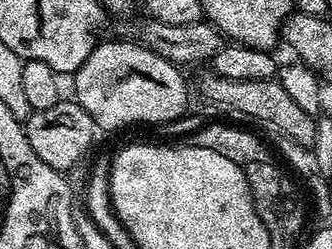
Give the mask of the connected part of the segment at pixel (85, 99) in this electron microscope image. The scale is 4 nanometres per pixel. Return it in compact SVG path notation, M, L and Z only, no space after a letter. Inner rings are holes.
M130 38L96 43L95 49L73 74L75 103L81 105L100 129L127 128L130 124L167 124L187 108L187 84L176 65L161 58L153 50L142 48Z

